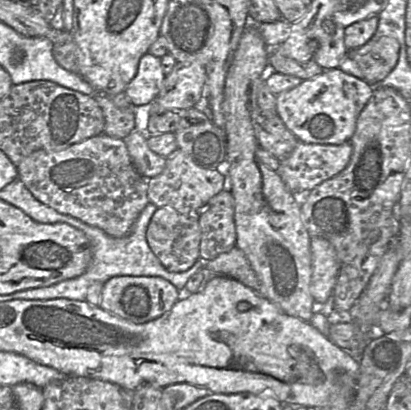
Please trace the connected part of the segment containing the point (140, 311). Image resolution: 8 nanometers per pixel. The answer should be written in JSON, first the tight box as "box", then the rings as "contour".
{"box":[99,276,181,324],"contour":[[[115,276],[104,283],[99,307],[136,324],[154,320],[181,299],[180,291],[168,280],[157,276]]]}

